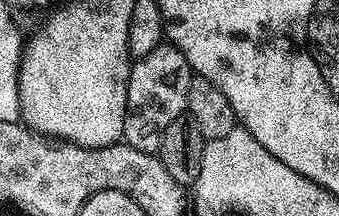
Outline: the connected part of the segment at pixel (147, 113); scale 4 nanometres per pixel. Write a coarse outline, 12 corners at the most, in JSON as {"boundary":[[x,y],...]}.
{"boundary":[[168,42],[133,60],[123,140],[160,153],[195,73]]}

